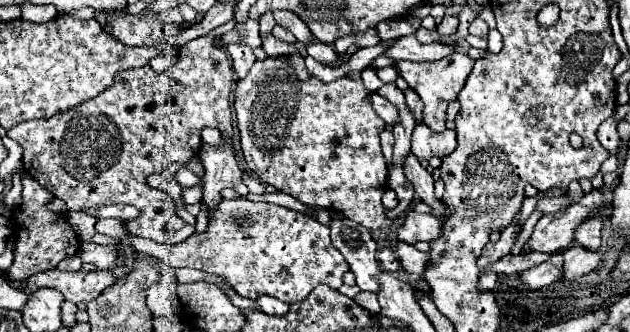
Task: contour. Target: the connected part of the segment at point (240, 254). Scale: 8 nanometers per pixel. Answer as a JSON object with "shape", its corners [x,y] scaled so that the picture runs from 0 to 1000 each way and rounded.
{"shape":[[[384,590],[352,602],[333,651],[330,687],[308,699],[279,741],[244,735],[210,705],[206,723],[219,759],[235,759],[273,807],[314,807],[346,825],[359,837],[381,892],[400,904],[429,886],[457,916],[476,910],[508,855],[537,873],[543,831],[552,819],[549,783],[524,729],[521,681],[486,645],[438,614],[400,608]]]}

